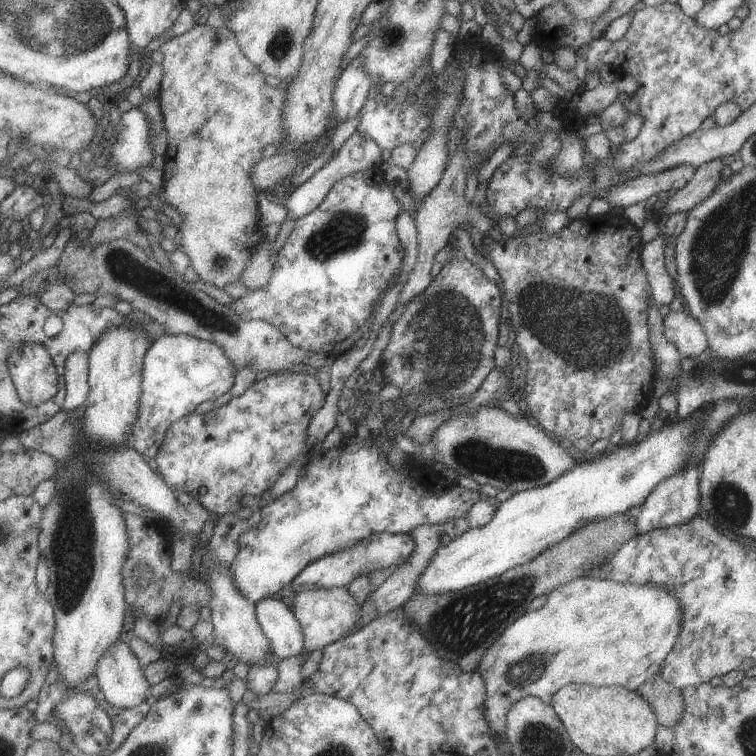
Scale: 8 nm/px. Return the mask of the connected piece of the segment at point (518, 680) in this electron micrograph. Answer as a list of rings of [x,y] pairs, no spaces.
[[[578,577],[575,581],[559,586],[552,594],[549,594],[549,603],[544,608],[537,611],[530,611],[519,621],[516,621],[506,634],[484,655],[482,665],[479,666],[479,672],[483,674],[487,682],[489,697],[487,700],[487,717],[491,723],[493,731],[497,737],[508,737],[509,714],[512,707],[526,697],[534,695],[543,698],[546,702],[552,702],[552,697],[560,692],[566,685],[579,682],[580,684],[591,684],[597,687],[615,687],[620,685],[631,691],[636,691],[646,681],[654,680],[661,676],[660,669],[662,663],[672,647],[676,644],[678,633],[682,624],[682,610],[680,610],[679,600],[674,593],[668,592],[665,588],[652,583],[619,583],[611,580],[592,579]]]

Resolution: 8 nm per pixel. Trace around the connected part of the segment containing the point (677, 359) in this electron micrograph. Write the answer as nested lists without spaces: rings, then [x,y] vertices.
[[[649,297],[648,324],[651,347],[654,360],[656,360],[656,376],[660,379],[675,379],[683,356],[673,344],[666,340],[663,327],[664,317],[660,315],[658,309],[655,300]]]

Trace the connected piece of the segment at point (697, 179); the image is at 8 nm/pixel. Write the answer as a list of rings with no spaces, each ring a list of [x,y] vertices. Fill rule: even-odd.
[[[716,159],[696,168],[692,180],[668,198],[664,208],[658,208],[657,215],[664,219],[678,211],[692,210],[697,204],[703,203],[722,180],[722,168],[728,165],[729,159]]]

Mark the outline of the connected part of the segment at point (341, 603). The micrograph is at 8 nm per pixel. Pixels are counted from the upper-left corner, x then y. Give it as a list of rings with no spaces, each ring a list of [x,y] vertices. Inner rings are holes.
[[[348,587],[310,589],[296,596],[295,611],[307,636],[307,651],[325,649],[328,645],[347,639],[361,631],[364,608]]]

